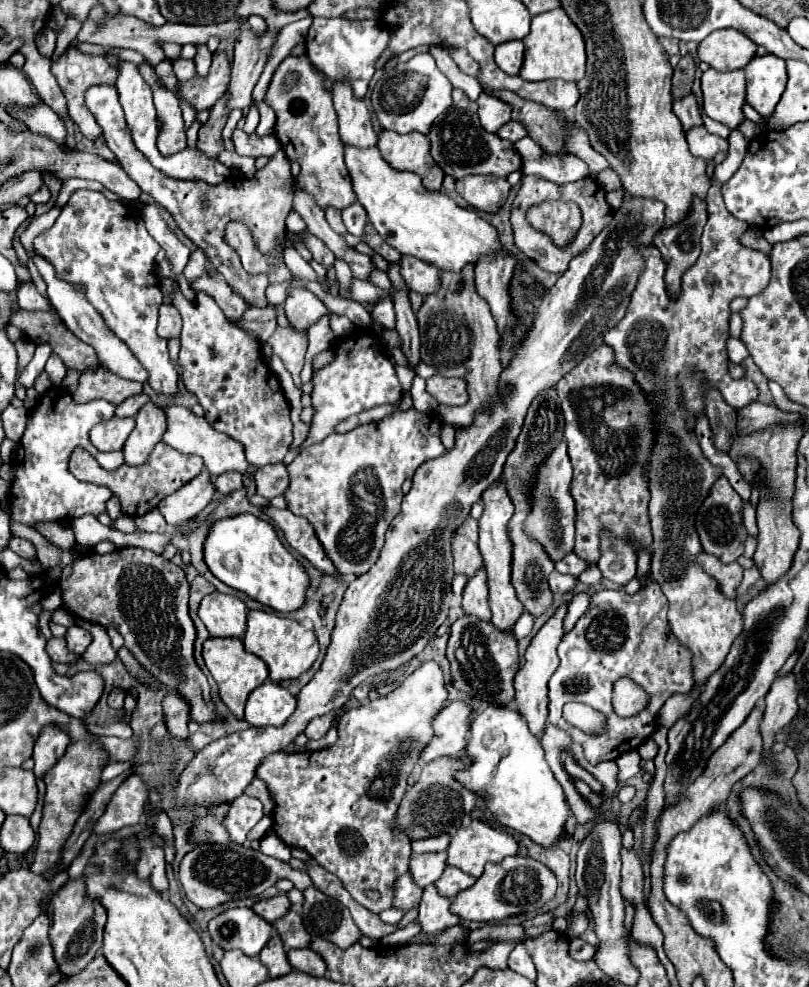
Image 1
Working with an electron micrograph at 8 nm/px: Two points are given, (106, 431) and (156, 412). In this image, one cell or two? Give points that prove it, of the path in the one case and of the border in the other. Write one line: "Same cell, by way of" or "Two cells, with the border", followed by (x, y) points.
Two cells, with the border (122, 451), (123, 446), (125, 445), (127, 438), (129, 437), (129, 434), (131, 434), (131, 432), (135, 429), (136, 422), (134, 418)

